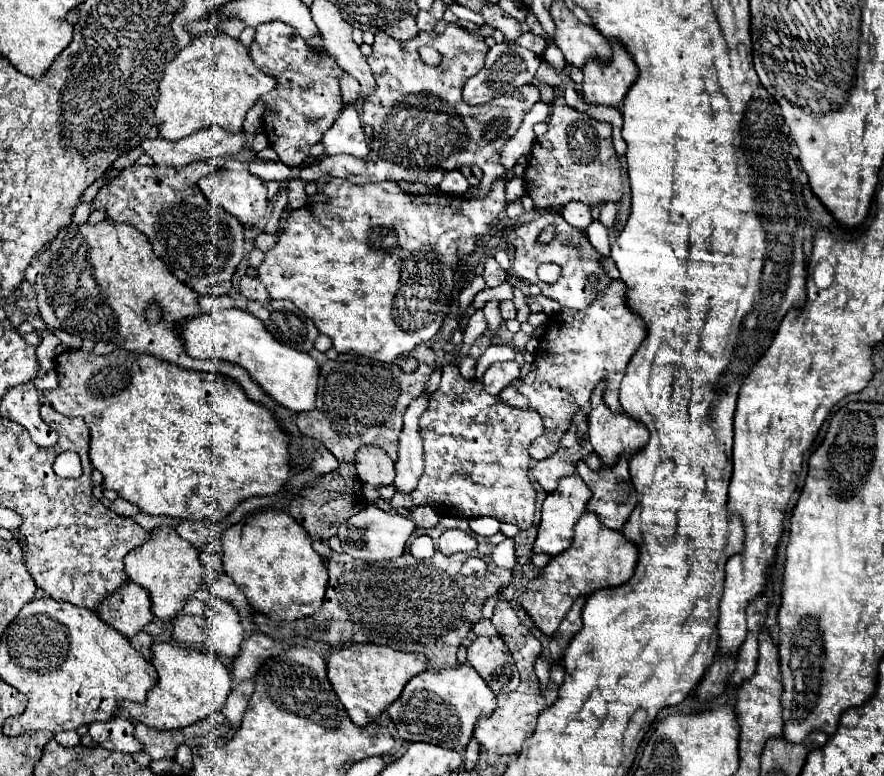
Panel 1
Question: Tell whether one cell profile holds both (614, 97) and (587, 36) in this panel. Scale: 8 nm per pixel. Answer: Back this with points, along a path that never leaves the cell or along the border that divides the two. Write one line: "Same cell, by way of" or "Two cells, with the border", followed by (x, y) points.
Two cells, with the border (582, 70), (588, 61), (596, 60), (600, 63), (610, 61), (613, 53), (612, 43)

